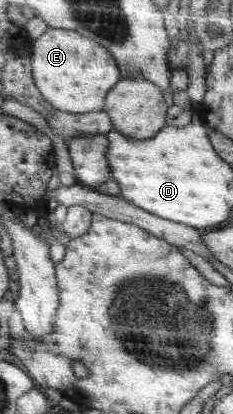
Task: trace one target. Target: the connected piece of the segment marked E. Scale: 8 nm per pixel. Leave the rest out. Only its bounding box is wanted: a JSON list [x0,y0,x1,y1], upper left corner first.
[33,27,123,114]

